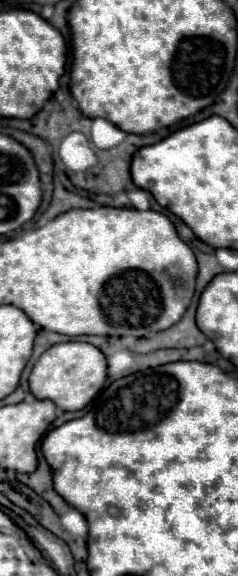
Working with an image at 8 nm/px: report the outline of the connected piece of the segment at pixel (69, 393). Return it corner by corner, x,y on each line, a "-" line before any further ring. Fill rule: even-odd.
65,342
51,346
39,356
39,360
31,370
29,386
35,398
39,400
49,398
61,410
83,410
101,392
105,380
107,380
107,358
97,346
87,342

